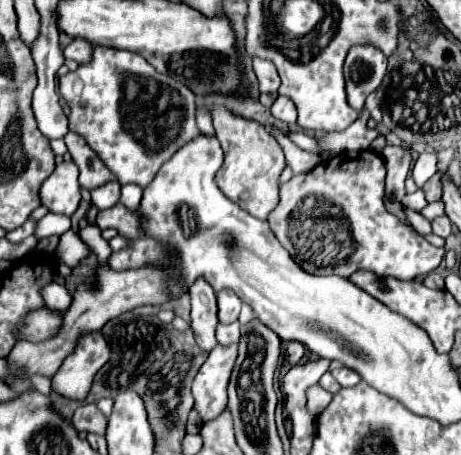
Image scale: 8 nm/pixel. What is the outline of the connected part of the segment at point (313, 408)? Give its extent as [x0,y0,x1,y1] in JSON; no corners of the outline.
[308,384,332,416]

